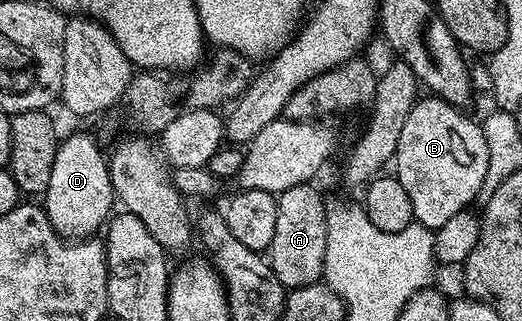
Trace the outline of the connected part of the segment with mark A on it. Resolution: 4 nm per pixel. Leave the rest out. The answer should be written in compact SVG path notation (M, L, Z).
M312 183L300 184L299 186L291 186L291 190L283 190L277 196L277 213L275 214L275 238L271 238L267 249L267 259L269 264L275 270L275 278L279 278L279 282L283 282L283 286L287 290L295 288L302 288L303 286L311 286L318 283L324 277L325 271L323 270L323 262L327 254L327 214L325 213L325 205L327 203L326 197L321 197L321 192L317 188L313 188Z

